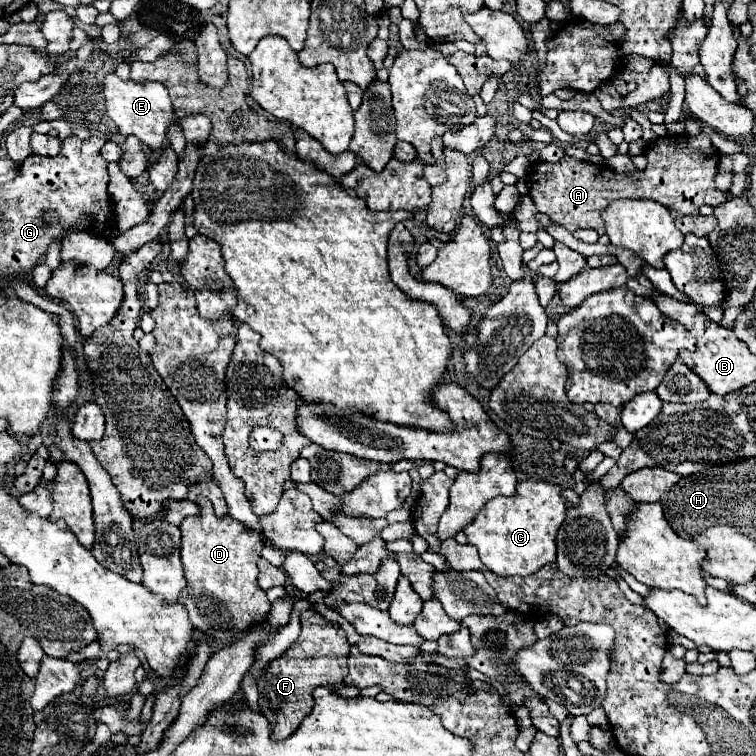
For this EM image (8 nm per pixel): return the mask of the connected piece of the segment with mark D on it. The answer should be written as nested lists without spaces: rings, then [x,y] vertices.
[[[200,497],[200,517],[182,521],[182,565],[188,581],[180,603],[188,609],[192,625],[216,645],[232,645],[244,637],[256,621],[262,621],[270,611],[266,593],[258,587],[258,561],[262,539],[230,515],[218,519],[212,503]]]

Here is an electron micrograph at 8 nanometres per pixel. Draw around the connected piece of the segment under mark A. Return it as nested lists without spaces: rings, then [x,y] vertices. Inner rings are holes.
[[[706,133],[698,137],[660,137],[646,147],[646,157],[648,165],[636,179],[618,175],[606,165],[592,165],[572,157],[562,159],[558,165],[542,161],[528,169],[528,193],[540,213],[550,215],[550,219],[562,227],[570,227],[570,233],[580,227],[592,227],[598,235],[604,235],[602,213],[616,199],[654,199],[680,215],[698,215],[702,205],[718,207],[726,201],[726,195],[714,187],[714,177],[718,173],[718,151]]]

